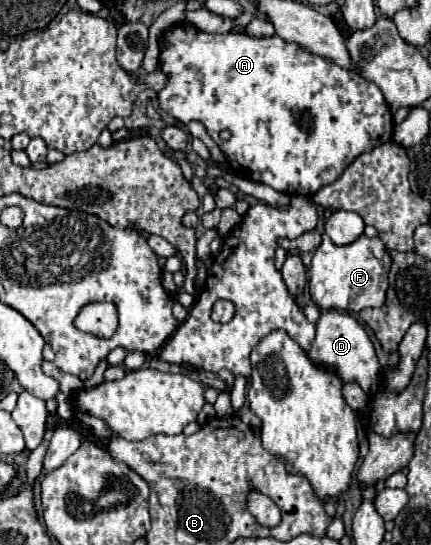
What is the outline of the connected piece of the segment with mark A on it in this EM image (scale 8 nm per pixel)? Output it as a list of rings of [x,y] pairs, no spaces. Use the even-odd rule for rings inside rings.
[[[176,23],[160,39],[160,69],[168,73],[168,83],[158,93],[158,101],[168,115],[182,123],[192,119],[204,123],[238,177],[266,183],[290,197],[314,195],[324,185],[336,181],[356,157],[392,139],[392,113],[372,81],[320,55],[312,55],[296,43],[286,43],[278,35],[210,35],[190,23]],[[222,129],[232,133],[228,141],[220,139],[218,133]]]

